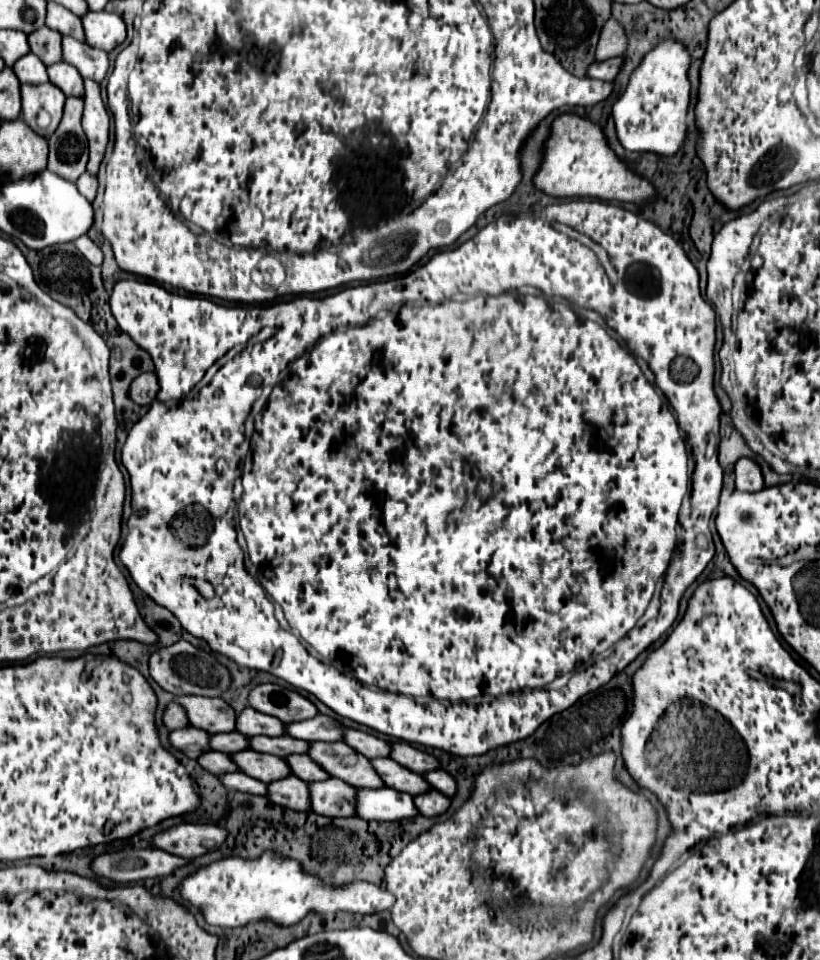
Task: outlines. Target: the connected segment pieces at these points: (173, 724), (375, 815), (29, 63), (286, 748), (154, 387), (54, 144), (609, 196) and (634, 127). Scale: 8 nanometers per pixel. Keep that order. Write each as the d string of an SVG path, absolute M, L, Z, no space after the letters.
M171 702L165 710L165 716L163 716L163 722L169 730L179 730L179 728L187 728L189 722L187 722L187 712L183 710L183 706L179 706L179 702Z
M391 788L379 790L357 790L357 816L363 820L379 820L379 822L393 822L415 818L419 810L415 810L413 796L405 792L397 792Z
M27 54L25 58L19 58L15 62L15 66L13 66L13 72L15 72L15 76L19 78L21 84L43 84L43 82L49 82L47 68L35 54Z
M255 736L255 738L249 738L251 742L251 748L255 752L265 752L265 754L275 754L275 756L281 756L285 758L287 754L307 754L309 752L309 742L305 740L297 740L297 738L291 738L291 736L277 736L277 738L271 738L271 736Z
M145 372L131 382L131 400L139 406L149 406L159 392L159 380L155 372Z
M67 98L65 112L59 128L49 138L49 166L53 174L75 182L87 164L87 138L81 128L81 114L83 114L83 100L81 98Z
M565 112L553 120L551 134L543 148L541 166L533 176L533 186L553 198L591 196L599 200L633 204L643 202L643 198L651 198L651 186L647 186L639 174L631 174L631 170L623 166L623 162L611 150L603 128L573 112Z
M663 40L635 68L625 94L613 106L617 136L627 150L673 156L683 146L691 90L687 80L689 62L691 58L683 44Z

